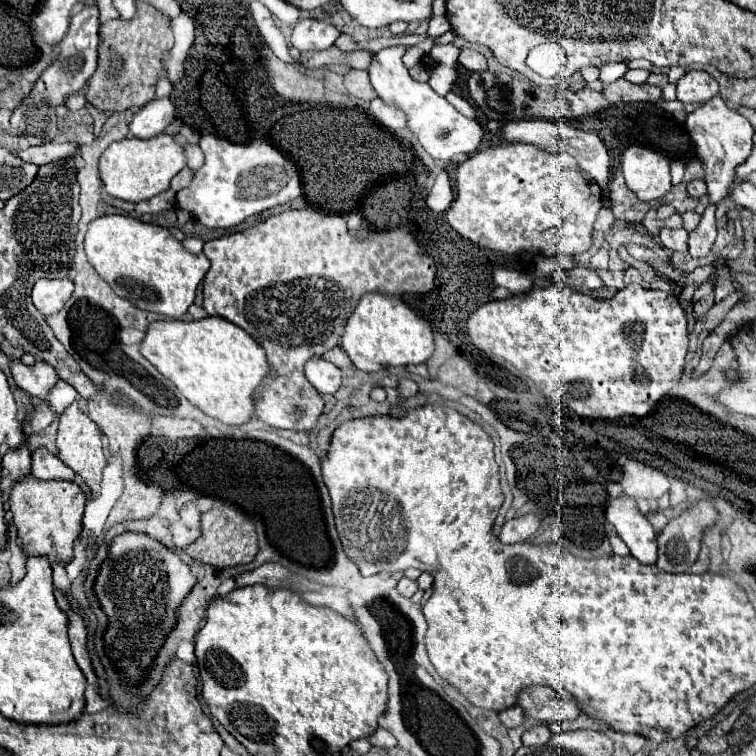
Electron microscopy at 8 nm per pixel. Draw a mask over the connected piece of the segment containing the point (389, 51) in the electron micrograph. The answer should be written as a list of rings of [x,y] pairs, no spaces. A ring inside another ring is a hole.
[[[390,46],[384,48],[376,54],[376,58],[372,60],[368,74],[370,74],[370,82],[378,94],[378,98],[382,102],[388,104],[388,100],[406,114],[406,122],[414,122],[414,138],[420,144],[426,144],[426,152],[430,156],[434,156],[436,160],[446,161],[447,164],[459,164],[467,160],[472,154],[478,150],[480,140],[482,140],[482,128],[476,120],[470,120],[466,116],[462,116],[452,104],[446,102],[446,98],[438,96],[430,86],[422,86],[422,82],[416,82],[408,70],[402,66],[402,56],[406,54],[406,46]],[[456,156],[456,162],[450,162],[450,158]]]

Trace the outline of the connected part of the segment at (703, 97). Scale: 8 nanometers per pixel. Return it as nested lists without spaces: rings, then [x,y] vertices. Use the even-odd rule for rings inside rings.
[[[688,70],[678,80],[678,100],[684,104],[704,104],[718,96],[718,82],[704,70]]]

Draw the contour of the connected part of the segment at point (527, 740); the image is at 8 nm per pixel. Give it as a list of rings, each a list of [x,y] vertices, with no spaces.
[[[542,724],[542,726],[534,726],[528,732],[524,732],[522,734],[522,744],[524,746],[544,746],[546,742],[550,742],[550,738],[552,738],[550,728]]]

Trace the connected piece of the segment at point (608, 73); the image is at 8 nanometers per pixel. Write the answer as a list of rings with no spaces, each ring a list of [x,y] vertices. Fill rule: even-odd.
[[[604,64],[604,66],[600,68],[600,76],[598,76],[598,80],[600,80],[602,84],[616,82],[616,80],[620,80],[620,78],[624,76],[626,70],[628,70],[626,64]]]

